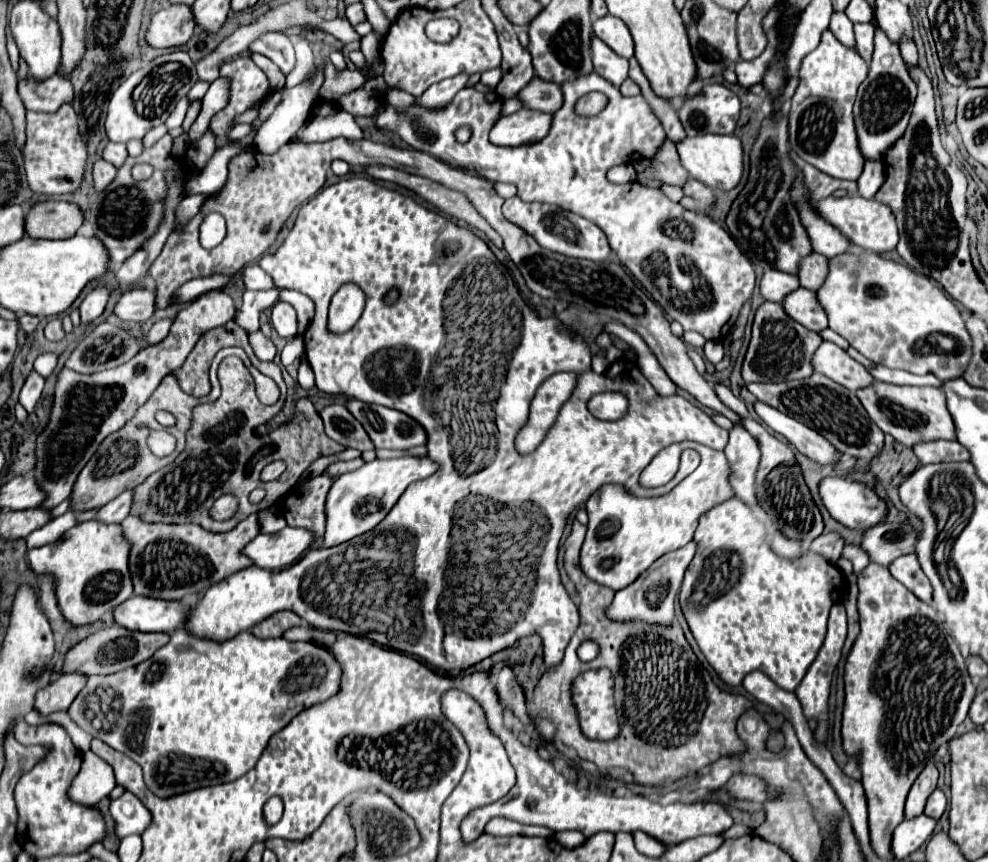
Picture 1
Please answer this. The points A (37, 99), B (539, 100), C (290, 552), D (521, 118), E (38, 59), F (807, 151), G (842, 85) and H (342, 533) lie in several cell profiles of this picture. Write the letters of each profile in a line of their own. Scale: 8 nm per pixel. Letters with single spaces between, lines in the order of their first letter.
A
B
C
D
E
F G
H

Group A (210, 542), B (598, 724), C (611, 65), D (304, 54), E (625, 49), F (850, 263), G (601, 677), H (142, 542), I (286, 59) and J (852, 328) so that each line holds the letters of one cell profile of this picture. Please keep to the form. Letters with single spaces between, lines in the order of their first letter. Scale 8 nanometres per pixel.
A H
B G
C
D
E
F J
I

